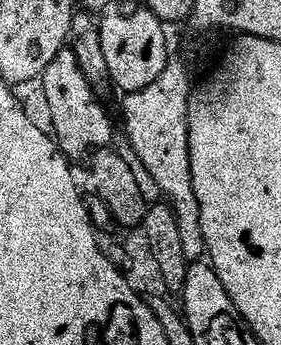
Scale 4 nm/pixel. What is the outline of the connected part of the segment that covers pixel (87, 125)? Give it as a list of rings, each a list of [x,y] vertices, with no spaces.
[[[71,48],[62,49],[49,63],[48,69],[42,75],[41,84],[43,97],[47,100],[47,113],[51,116],[50,128],[53,130],[59,150],[67,156],[68,161],[86,162],[96,151],[106,150],[110,146],[107,144],[115,133],[114,127],[111,126],[111,117],[103,106],[104,102],[82,74],[77,57]]]

